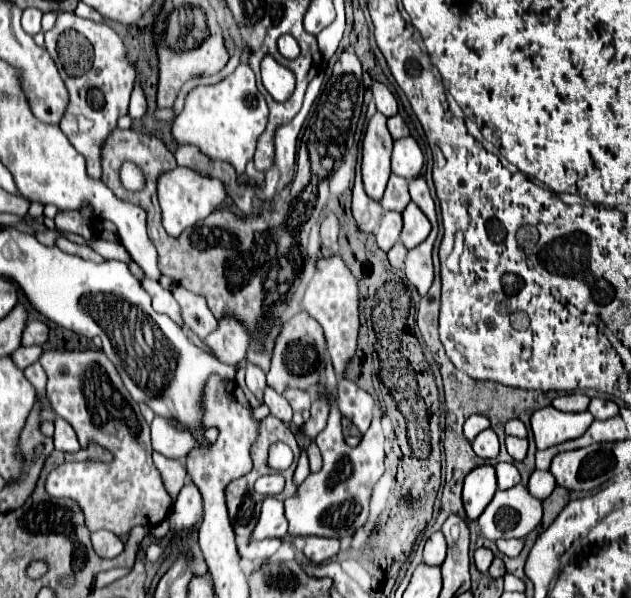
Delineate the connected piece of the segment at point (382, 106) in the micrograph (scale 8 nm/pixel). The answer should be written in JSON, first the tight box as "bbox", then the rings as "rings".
{"bbox":[371,83,397,117],"rings":[[[373,83],[371,91],[373,91],[373,99],[377,103],[379,113],[383,113],[385,117],[397,115],[397,101],[395,101],[393,93],[383,83]]]}

